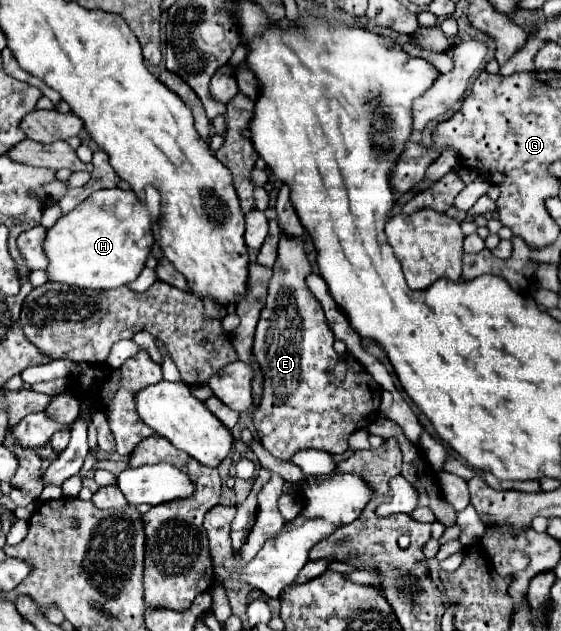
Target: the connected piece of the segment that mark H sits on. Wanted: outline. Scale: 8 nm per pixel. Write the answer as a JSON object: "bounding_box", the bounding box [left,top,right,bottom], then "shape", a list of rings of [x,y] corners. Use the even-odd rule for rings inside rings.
{"bounding_box":[44,186,160,290],"shape":[[[146,186],[146,192],[148,198],[142,204],[130,190],[98,190],[72,212],[60,216],[58,222],[46,230],[44,238],[48,280],[92,290],[118,288],[136,280],[154,244],[152,220],[160,212],[160,192],[154,186]]]}

